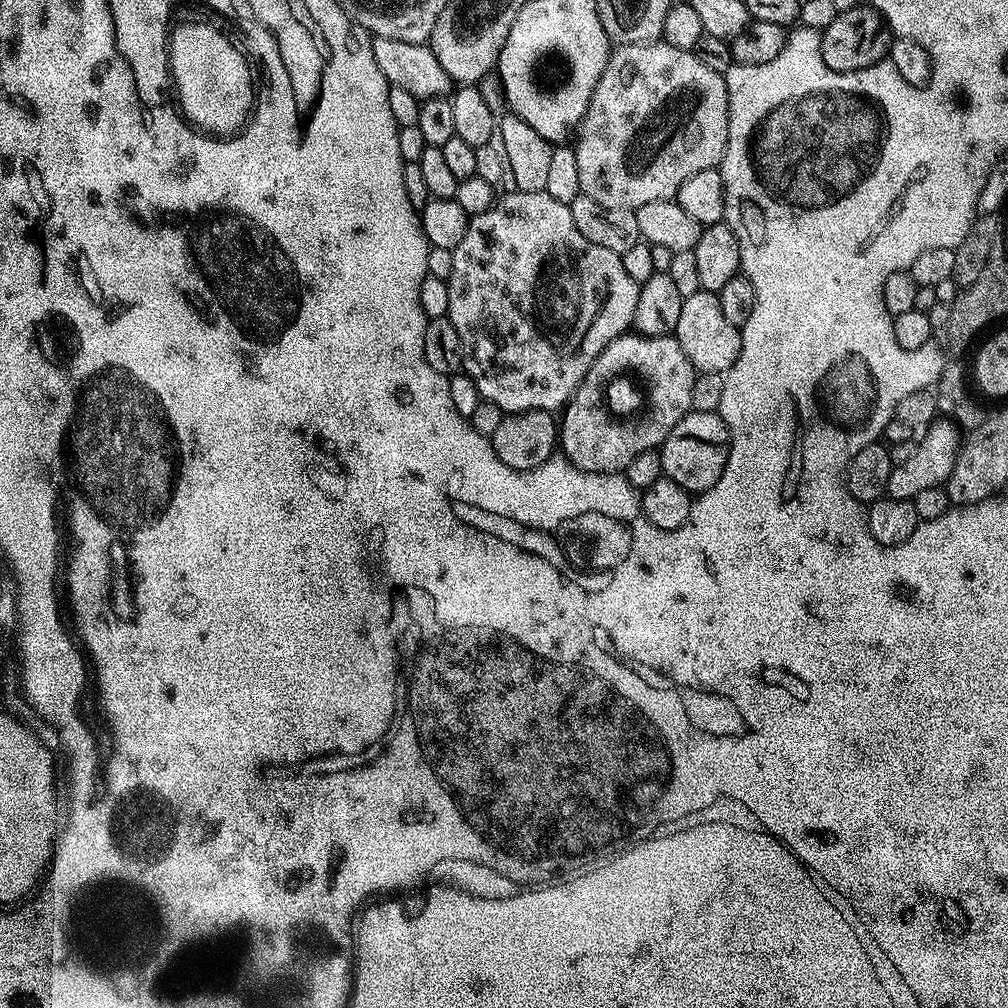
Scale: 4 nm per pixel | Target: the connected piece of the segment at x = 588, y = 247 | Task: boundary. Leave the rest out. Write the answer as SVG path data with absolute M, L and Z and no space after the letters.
M510 191L509 196L501 195L482 214L471 217L466 234L462 234L462 242L452 249L452 269L447 280L450 290L450 306L447 318L458 330L460 349L464 355L463 371L472 379L478 388L481 401L492 404L505 414L518 412L550 412L563 409L568 401L576 395L576 389L586 379L587 374L602 350L614 338L625 335L633 327L636 319L636 307L640 297L640 285L626 274L626 266L622 266L619 252L605 250L602 246L594 246L594 242L582 238L578 226L574 226L574 218L567 204L550 198L548 192L526 193Z

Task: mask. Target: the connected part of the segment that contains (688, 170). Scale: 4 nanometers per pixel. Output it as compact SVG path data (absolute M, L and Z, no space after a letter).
M663 42L621 44L611 49L606 70L602 74L602 78L598 78L598 86L592 95L588 113L580 121L578 131L580 131L580 141L575 141L574 147L578 158L580 190L583 195L594 198L594 202L602 202L602 206L622 206L633 210L646 206L646 202L670 200L675 197L682 182L686 182L686 178L691 178L693 174L699 174L701 170L715 168L724 159L728 141L728 87L723 75L709 70L696 57L695 51L678 50L678 46L670 46Z

